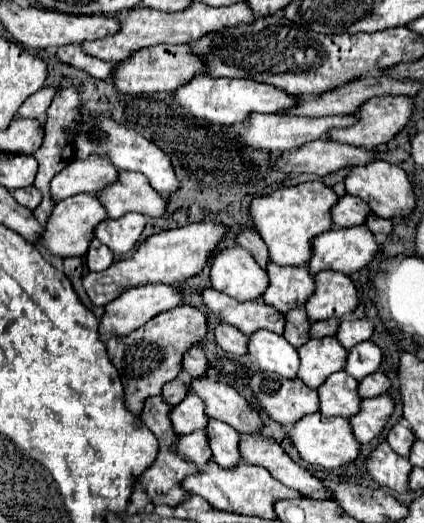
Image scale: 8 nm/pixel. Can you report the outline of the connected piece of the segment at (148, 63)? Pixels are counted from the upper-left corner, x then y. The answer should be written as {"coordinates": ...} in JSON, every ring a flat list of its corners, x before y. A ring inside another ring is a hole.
{"coordinates":[[159,44,153,48,145,48,135,52,129,60,121,62,113,74,115,88,127,94,151,94,151,92,173,92,177,86,187,84,193,76,205,74,207,68,203,66,203,58,199,54,191,54,189,46,167,46]]}

